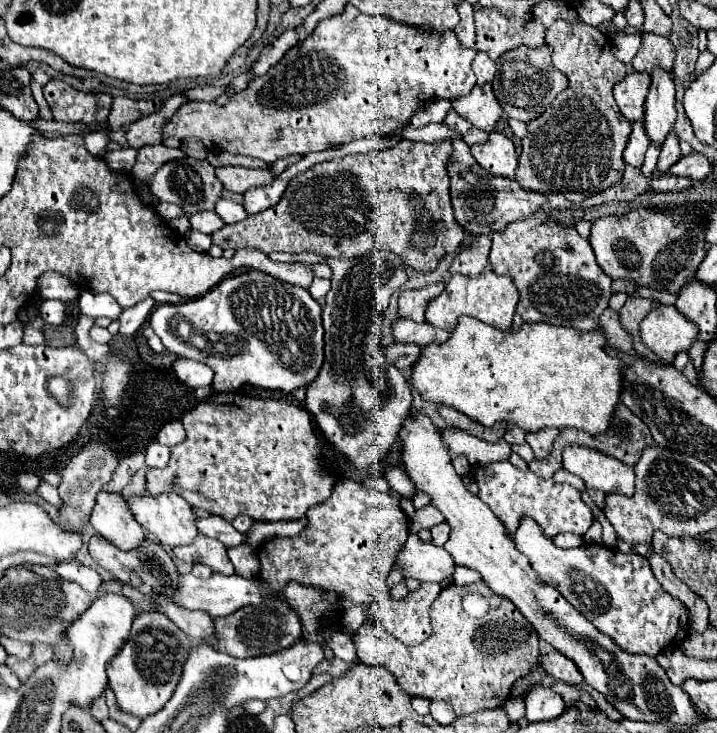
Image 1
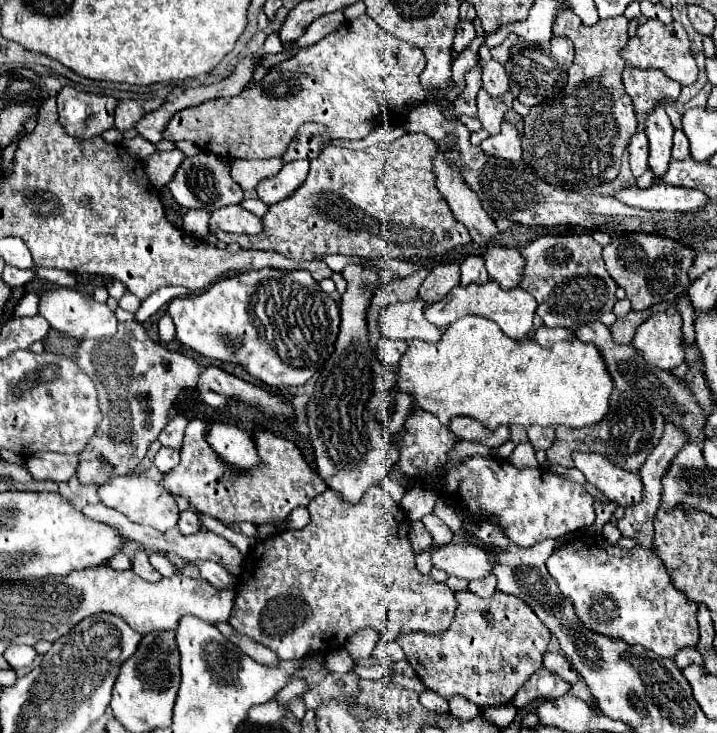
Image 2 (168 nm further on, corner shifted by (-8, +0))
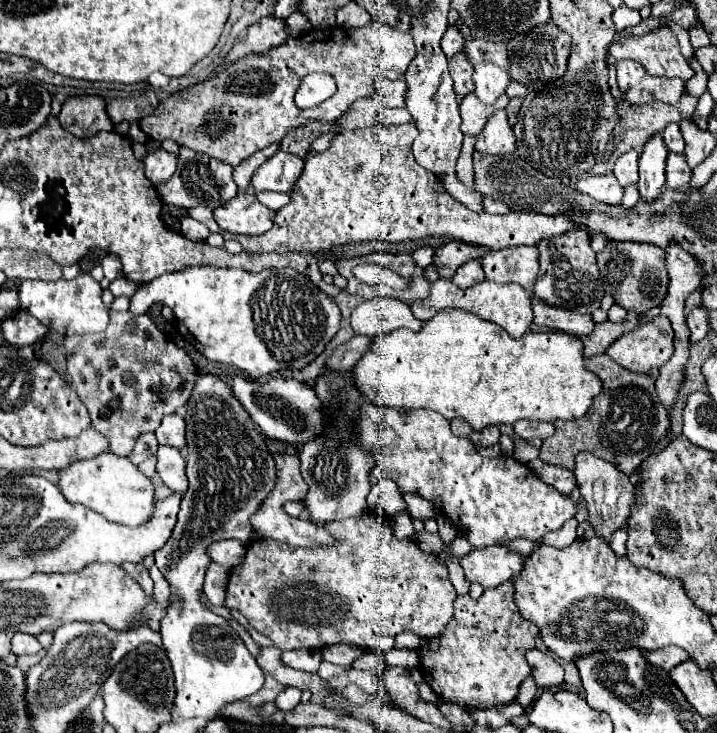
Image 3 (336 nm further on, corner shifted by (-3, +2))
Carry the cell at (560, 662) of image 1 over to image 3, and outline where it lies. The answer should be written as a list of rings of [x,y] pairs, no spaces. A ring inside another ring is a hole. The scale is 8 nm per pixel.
[[[530,649],[526,653],[526,660],[530,661],[531,674],[534,675],[538,687],[552,687],[564,681],[564,669],[552,657],[542,653],[540,649]]]

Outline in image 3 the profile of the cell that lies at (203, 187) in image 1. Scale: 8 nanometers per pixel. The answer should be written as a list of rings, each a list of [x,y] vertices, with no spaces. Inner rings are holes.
[[[182,147],[178,153],[178,167],[176,167],[174,177],[170,177],[170,181],[166,181],[166,185],[158,185],[156,189],[158,189],[160,199],[166,205],[176,205],[182,209],[192,209],[198,205],[216,209],[218,205],[224,205],[238,193],[238,187],[232,179],[232,165],[218,161],[214,157],[208,157],[204,153],[196,153],[186,147]]]

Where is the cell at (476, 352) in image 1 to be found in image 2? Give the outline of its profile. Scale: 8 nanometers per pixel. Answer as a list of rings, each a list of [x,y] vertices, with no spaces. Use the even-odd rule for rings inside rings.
[[[461,317],[457,319],[455,323],[451,323],[441,339],[437,343],[427,343],[427,341],[419,341],[419,339],[413,339],[409,341],[409,347],[405,351],[405,355],[401,357],[399,361],[399,367],[397,367],[397,383],[395,383],[395,389],[397,391],[403,391],[403,393],[409,393],[413,395],[415,403],[423,409],[423,411],[429,411],[433,415],[439,417],[441,423],[449,423],[453,417],[471,417],[471,419],[477,419],[479,423],[483,423],[487,429],[497,429],[499,425],[523,425],[523,427],[529,427],[529,425],[543,425],[543,427],[549,427],[549,425],[565,425],[565,427],[589,427],[589,425],[595,425],[603,419],[603,415],[607,413],[607,407],[609,407],[609,395],[613,391],[613,383],[611,383],[611,377],[607,375],[607,369],[603,367],[603,357],[599,355],[599,349],[593,345],[593,343],[583,343],[579,341],[573,331],[563,331],[563,327],[539,327],[533,335],[525,337],[525,339],[517,339],[513,341],[511,337],[507,337],[499,325],[491,319],[485,319],[485,317]]]

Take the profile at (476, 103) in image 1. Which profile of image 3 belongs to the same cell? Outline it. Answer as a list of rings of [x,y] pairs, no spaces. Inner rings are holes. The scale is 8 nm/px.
[[[474,93],[466,95],[466,97],[462,99],[462,103],[460,103],[462,133],[464,133],[464,135],[478,135],[478,133],[484,129],[490,113],[494,113],[494,111],[498,111],[498,109],[504,109],[506,105],[508,105],[508,95],[502,95],[502,97],[500,97],[496,103],[492,103],[492,105],[486,105],[486,103],[478,101],[478,97],[474,97]]]

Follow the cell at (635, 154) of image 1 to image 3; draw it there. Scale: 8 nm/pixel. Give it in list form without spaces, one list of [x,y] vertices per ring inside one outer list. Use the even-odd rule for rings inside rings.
[[[630,149],[628,153],[620,155],[616,165],[614,165],[614,175],[622,187],[636,183],[638,181],[638,151]]]

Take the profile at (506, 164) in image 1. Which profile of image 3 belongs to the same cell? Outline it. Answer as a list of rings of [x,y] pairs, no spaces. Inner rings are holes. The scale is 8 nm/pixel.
[[[504,109],[490,115],[484,131],[476,139],[476,151],[492,155],[508,155],[516,151],[514,131],[508,125]]]

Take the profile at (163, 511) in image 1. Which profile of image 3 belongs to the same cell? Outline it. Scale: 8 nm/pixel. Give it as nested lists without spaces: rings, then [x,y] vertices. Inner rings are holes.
[[[100,453],[98,457],[72,463],[68,469],[60,471],[60,491],[68,501],[82,503],[110,521],[126,525],[148,523],[158,501],[152,481],[142,475],[128,459],[116,457],[112,453]]]

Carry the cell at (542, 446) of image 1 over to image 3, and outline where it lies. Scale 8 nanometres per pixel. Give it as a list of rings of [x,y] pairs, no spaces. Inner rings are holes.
[[[516,421],[514,431],[524,441],[546,439],[546,437],[554,435],[554,425],[552,423],[542,423],[542,421]]]

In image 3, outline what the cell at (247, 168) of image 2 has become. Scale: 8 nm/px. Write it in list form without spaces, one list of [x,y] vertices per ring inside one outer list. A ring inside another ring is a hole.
[[[270,145],[270,147],[262,149],[262,151],[256,151],[250,159],[242,161],[240,165],[236,165],[236,167],[234,167],[234,181],[236,181],[236,185],[238,185],[240,189],[248,189],[248,187],[250,187],[250,179],[252,179],[252,175],[256,173],[256,169],[258,169],[268,157],[272,157],[276,151],[278,151],[278,145]]]

